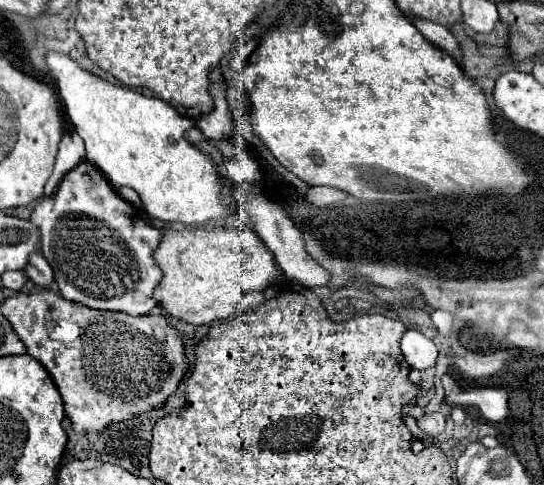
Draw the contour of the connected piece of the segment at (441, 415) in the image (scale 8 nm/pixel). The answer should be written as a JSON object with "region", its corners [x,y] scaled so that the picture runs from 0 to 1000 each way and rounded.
{"region":[[[814,833],[807,849],[796,854],[778,854],[774,862],[767,862],[767,878],[778,887],[778,895],[796,899],[807,895],[811,887],[818,887],[818,854],[825,854],[825,837]]]}

